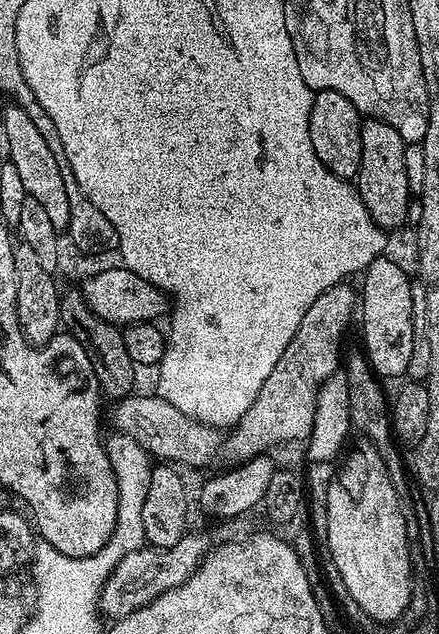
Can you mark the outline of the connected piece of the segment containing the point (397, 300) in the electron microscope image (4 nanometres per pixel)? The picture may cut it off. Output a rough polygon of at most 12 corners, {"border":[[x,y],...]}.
{"border":[[388,257],[362,272],[362,350],[376,376],[406,376],[413,279]]}

